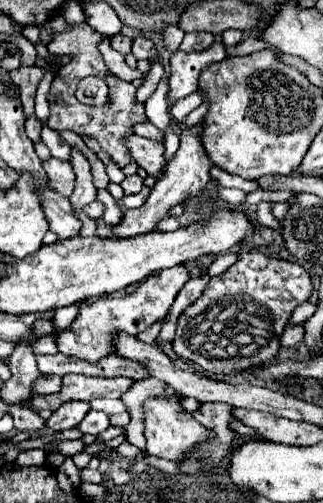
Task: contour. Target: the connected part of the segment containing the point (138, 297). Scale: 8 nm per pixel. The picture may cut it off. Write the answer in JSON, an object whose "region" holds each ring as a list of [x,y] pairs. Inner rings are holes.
{"region":[[[184,265],[162,269],[150,275],[150,279],[142,283],[134,283],[134,287],[126,287],[124,291],[116,291],[110,295],[102,295],[98,299],[86,299],[80,303],[80,311],[72,325],[56,335],[56,345],[62,355],[76,357],[82,361],[98,361],[106,355],[114,353],[114,335],[138,335],[156,321],[164,319],[168,309],[172,307],[176,293],[188,281],[188,271]]]}

